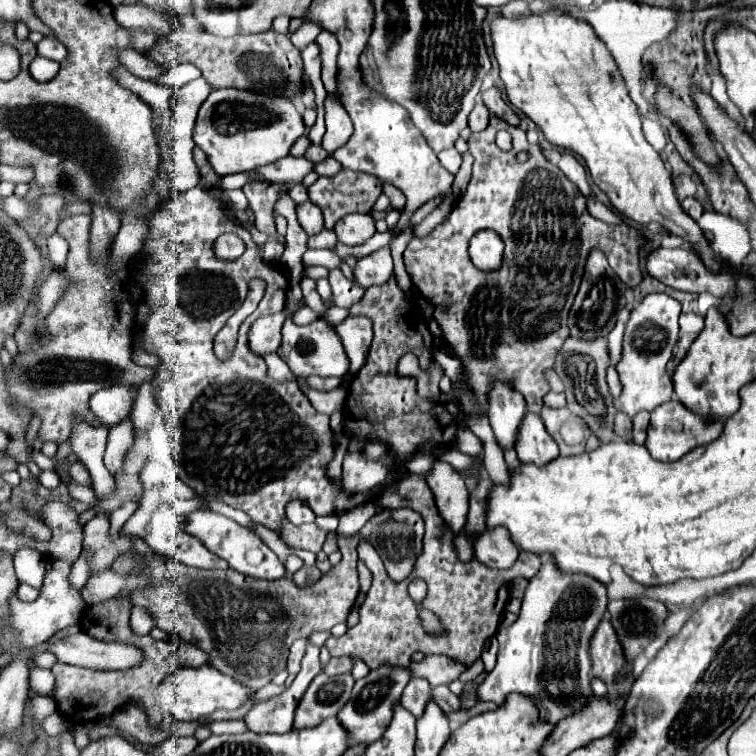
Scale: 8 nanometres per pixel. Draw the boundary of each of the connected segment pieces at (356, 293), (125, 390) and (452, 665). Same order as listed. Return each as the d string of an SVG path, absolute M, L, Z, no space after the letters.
M339 268L331 270L331 274L329 274L329 284L331 284L331 288L333 288L333 302L335 302L335 306L351 308L351 306L357 304L357 302L363 298L363 294L365 294L365 288L363 288L363 290L357 290L357 284L353 284L351 280L347 280Z
M113 384L113 386L93 394L91 400L89 400L89 408L101 424L115 426L125 416L131 414L135 398L137 398L137 388L135 386Z
M425 656L420 662L411 662L409 672L413 678L425 678L431 686L449 685L457 680L465 666L459 666L447 656Z

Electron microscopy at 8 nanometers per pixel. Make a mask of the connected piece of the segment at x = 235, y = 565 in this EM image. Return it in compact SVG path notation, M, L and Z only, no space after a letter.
M193 512L193 514L181 518L181 528L187 534L199 538L211 552L225 558L233 570L237 570L245 576L253 576L253 578L261 578L261 580L277 580L277 578L285 576L283 562L277 558L277 554L271 548L265 546L265 542L255 532L239 526L237 522L233 522L221 514Z

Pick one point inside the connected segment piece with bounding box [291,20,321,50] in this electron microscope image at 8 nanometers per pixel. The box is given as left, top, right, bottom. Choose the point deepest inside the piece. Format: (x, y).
(307, 33)

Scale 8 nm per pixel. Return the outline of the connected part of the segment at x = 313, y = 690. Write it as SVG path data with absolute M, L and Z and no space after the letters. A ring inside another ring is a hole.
M319 674L319 676L315 676L295 710L293 728L295 730L315 728L325 718L335 716L349 700L353 684L355 684L355 680L351 674L345 674L345 676Z

